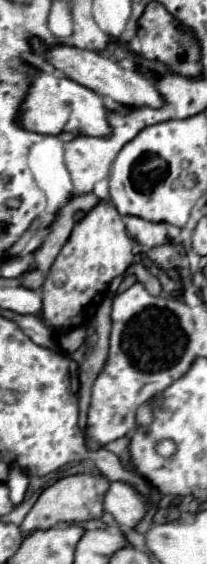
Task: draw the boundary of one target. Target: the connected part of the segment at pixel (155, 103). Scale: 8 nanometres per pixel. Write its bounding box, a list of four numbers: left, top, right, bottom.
[31,40,165,108]

